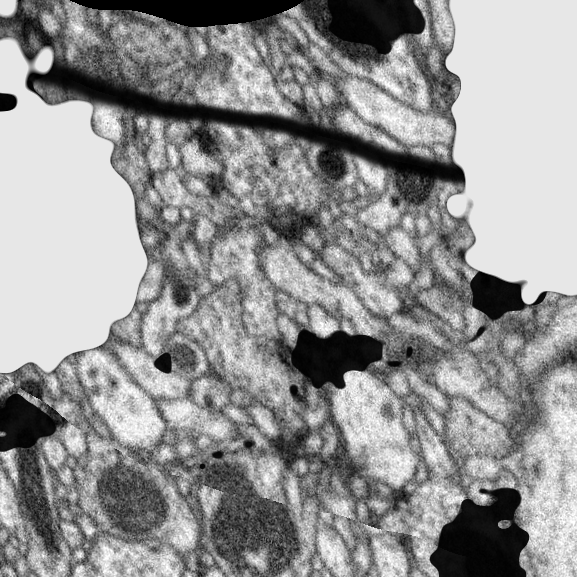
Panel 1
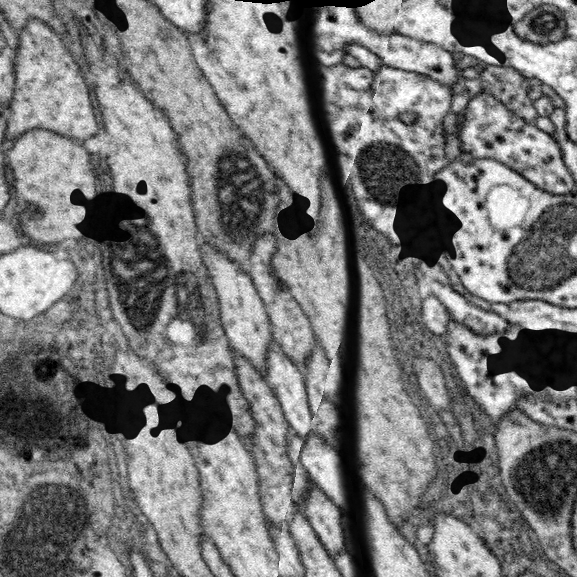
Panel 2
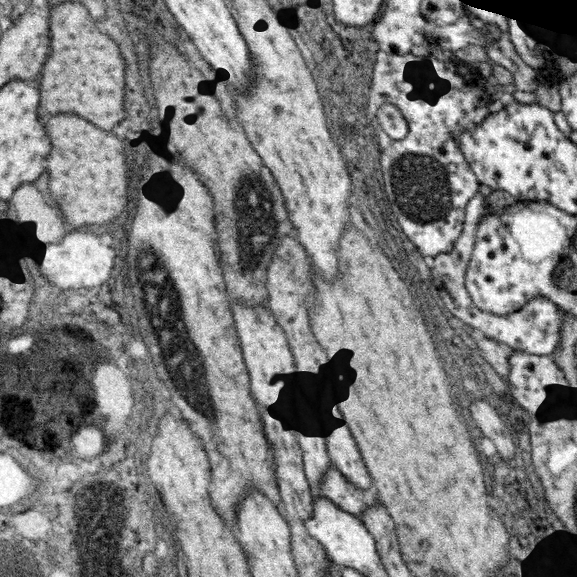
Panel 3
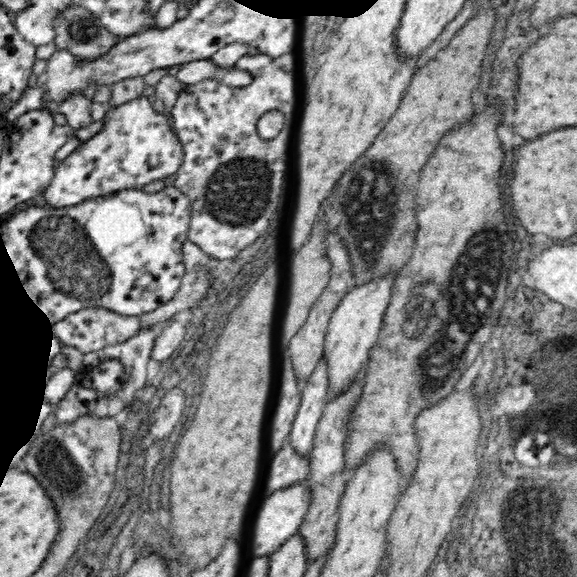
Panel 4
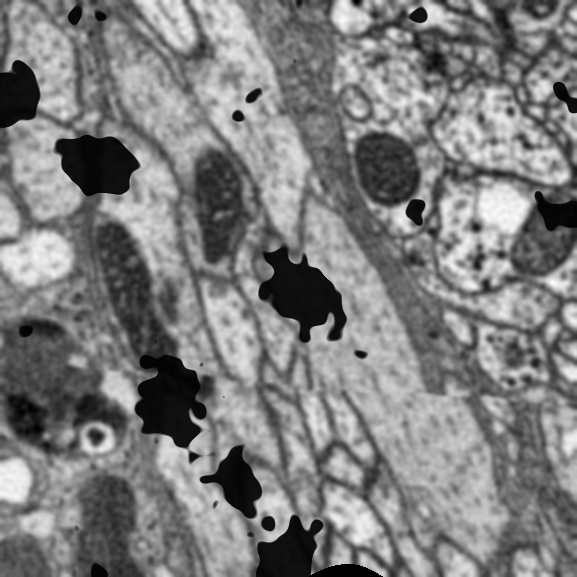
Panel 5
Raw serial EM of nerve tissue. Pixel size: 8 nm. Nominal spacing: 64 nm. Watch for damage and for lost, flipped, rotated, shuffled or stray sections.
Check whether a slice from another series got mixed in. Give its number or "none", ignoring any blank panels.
1

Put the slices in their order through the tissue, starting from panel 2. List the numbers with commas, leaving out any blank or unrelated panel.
2, 4, 5, 3

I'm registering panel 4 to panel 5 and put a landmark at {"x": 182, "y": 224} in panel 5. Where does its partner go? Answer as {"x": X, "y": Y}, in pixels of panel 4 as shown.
{"x": 405, "y": 239}

